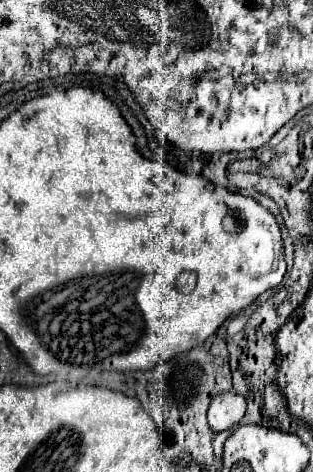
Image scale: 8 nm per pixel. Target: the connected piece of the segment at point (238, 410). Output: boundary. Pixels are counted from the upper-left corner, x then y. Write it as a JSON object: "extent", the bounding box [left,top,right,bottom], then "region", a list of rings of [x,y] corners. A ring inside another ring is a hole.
{"extent":[207,392,245,432],"region":[[[227,392],[227,394],[219,394],[219,398],[213,398],[209,404],[209,412],[207,412],[207,420],[213,432],[223,432],[233,428],[235,424],[239,424],[239,420],[245,414],[245,398],[235,394],[235,392]]]}

